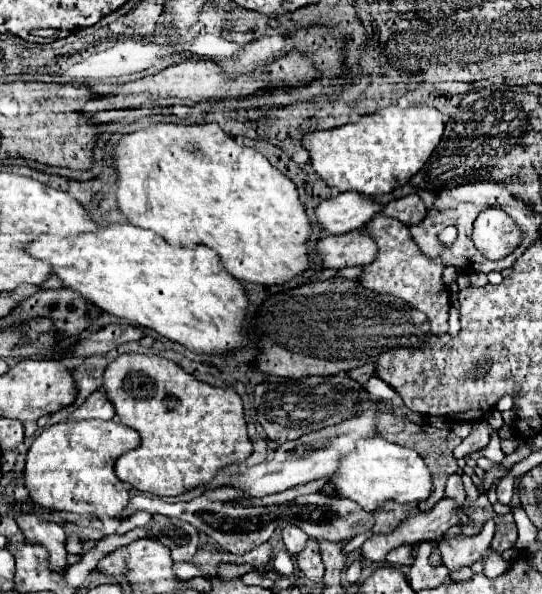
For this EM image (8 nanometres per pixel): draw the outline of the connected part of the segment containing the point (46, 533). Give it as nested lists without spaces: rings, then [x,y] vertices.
[[[21,516],[17,524],[27,540],[39,540],[45,546],[45,550],[49,552],[51,570],[63,572],[69,566],[67,550],[65,550],[67,536],[57,522],[41,520],[37,516]]]

